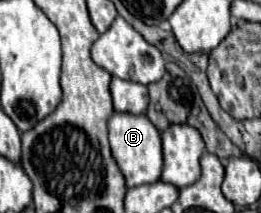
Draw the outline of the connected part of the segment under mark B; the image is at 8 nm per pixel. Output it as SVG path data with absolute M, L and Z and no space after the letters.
M113 113L109 117L109 145L113 159L117 161L127 187L137 187L145 183L155 183L161 179L163 155L161 155L161 135L155 125L147 119L147 115L131 115L131 113Z

